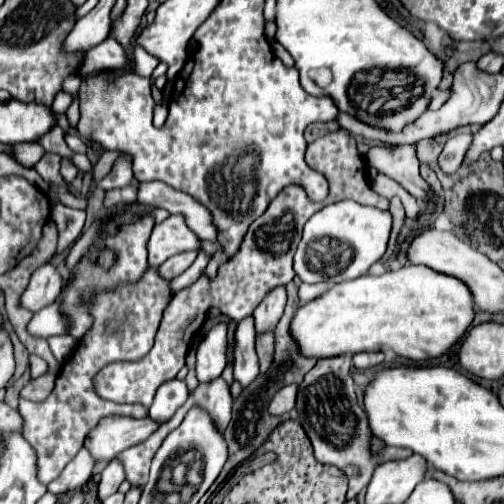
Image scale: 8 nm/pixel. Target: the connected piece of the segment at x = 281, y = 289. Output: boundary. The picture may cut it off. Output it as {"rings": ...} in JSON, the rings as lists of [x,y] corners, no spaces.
{"rings":[[[277,286],[277,288],[269,290],[269,294],[263,298],[263,302],[253,312],[255,330],[269,330],[269,326],[277,326],[277,322],[283,314],[285,302],[287,302],[285,286]]]}

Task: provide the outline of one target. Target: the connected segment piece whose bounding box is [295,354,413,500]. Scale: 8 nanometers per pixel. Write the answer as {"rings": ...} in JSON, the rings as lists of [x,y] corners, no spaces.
{"rings":[[[345,354],[341,358],[317,360],[317,364],[305,374],[297,392],[297,412],[303,430],[309,434],[309,440],[315,450],[315,458],[323,464],[333,464],[345,472],[349,478],[347,500],[353,500],[371,480],[377,464],[389,460],[409,458],[413,452],[405,448],[385,446],[381,452],[371,452],[373,432],[367,422],[365,410],[359,406],[355,384],[351,378],[351,358]]]}

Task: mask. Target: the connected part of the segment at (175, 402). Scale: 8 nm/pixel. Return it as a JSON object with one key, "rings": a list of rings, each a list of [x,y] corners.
{"rings":[[[173,378],[173,382],[165,382],[165,386],[161,386],[161,390],[157,390],[153,406],[149,410],[149,418],[157,424],[167,422],[177,408],[181,408],[187,400],[187,384]]]}

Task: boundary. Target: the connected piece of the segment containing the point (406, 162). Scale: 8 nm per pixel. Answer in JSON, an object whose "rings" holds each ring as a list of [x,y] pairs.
{"rings":[[[397,144],[391,148],[371,146],[367,152],[367,164],[397,180],[409,194],[417,200],[433,198],[427,182],[419,176],[419,160],[415,154],[415,144]]]}

